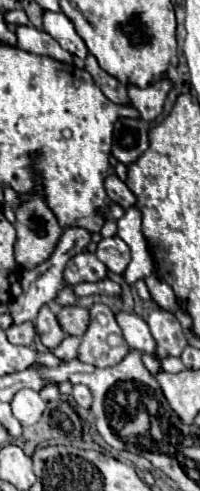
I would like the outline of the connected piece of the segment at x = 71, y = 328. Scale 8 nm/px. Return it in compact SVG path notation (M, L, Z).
M64 306L58 312L58 322L60 322L60 328L66 334L70 334L70 336L82 336L84 330L88 328L90 316L88 316L88 310L86 308Z

